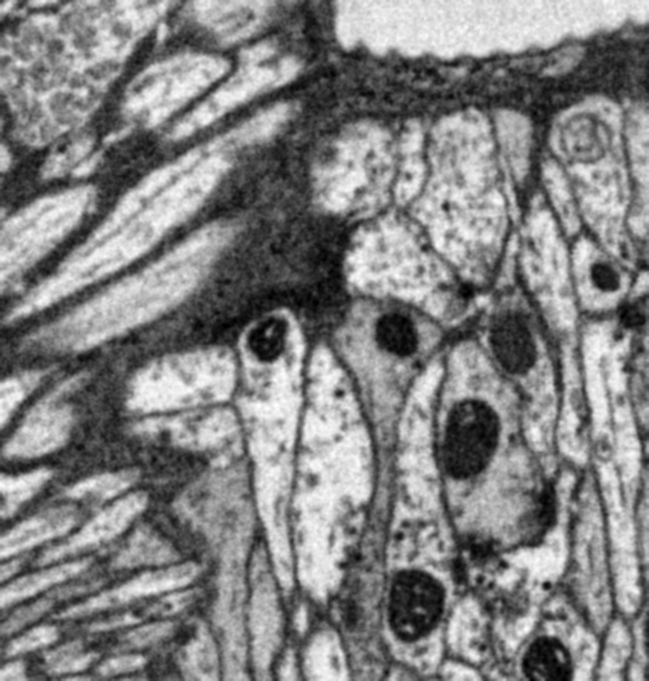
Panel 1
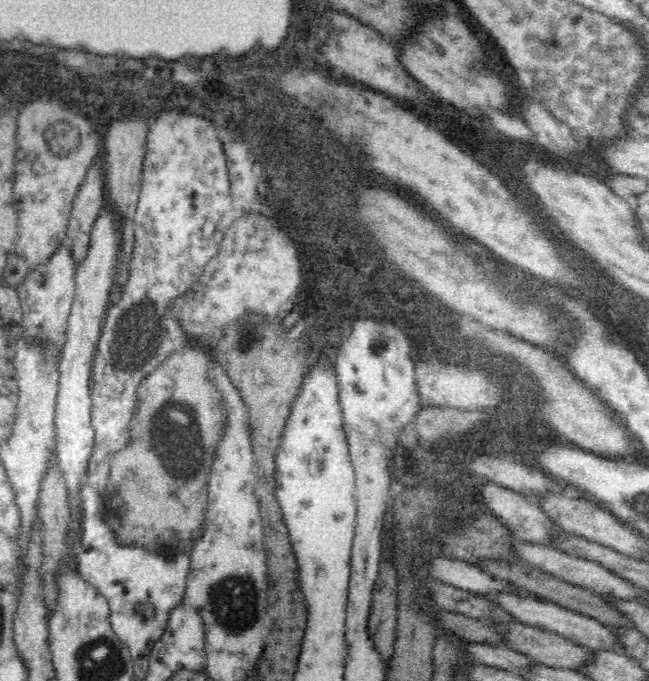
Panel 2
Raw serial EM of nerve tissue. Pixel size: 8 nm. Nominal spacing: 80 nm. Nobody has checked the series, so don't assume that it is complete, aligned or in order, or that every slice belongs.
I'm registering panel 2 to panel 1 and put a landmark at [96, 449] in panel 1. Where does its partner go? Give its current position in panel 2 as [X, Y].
[552, 449]

